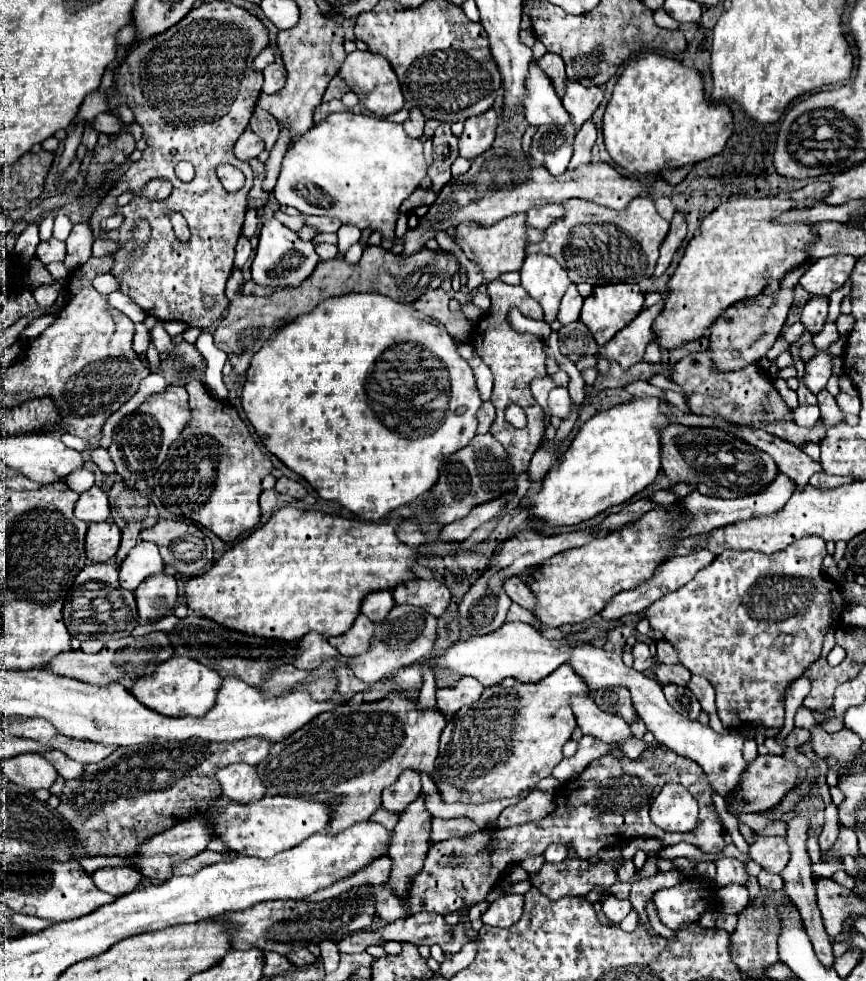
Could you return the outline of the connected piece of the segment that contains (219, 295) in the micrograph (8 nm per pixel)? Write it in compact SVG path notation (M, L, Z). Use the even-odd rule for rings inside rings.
M212 1L212 3L204 3L196 9L192 9L182 21L178 21L174 27L166 29L164 33L136 43L130 49L126 61L122 65L118 65L118 69L114 73L114 89L112 89L112 95L108 97L108 111L112 115L118 115L120 105L128 105L134 113L134 121L138 125L142 125L142 129L144 129L142 139L146 141L146 149L142 151L142 159L136 163L130 163L128 169L110 187L108 195L102 199L102 203L92 213L90 227L92 227L92 235L96 239L102 239L100 235L104 231L100 229L100 219L104 219L104 217L112 217L118 213L124 215L126 219L148 217L148 221L152 225L152 235L150 235L146 249L138 251L138 257L136 257L132 269L124 267L126 255L132 249L130 229L116 229L116 231L106 233L108 239L112 239L120 245L120 249L116 249L112 253L114 267L110 273L118 279L118 283L120 283L118 289L124 295L128 295L136 305L140 305L146 315L152 315L160 321L184 321L192 327L208 329L210 325L214 325L214 321L218 321L222 317L224 309L230 303L228 297L224 295L224 285L226 285L230 271L232 271L234 247L240 237L242 221L244 221L244 213L246 213L246 197L248 197L248 191L252 189L252 169L248 163L236 159L234 143L238 141L238 137L246 129L248 119L254 111L254 103L256 103L260 89L262 89L262 73L254 71L252 59L266 45L268 45L268 33L258 17L254 17L246 9L240 9L228 1ZM172 147L176 149L176 155L170 155ZM180 161L190 161L196 169L196 177L190 183L184 183L174 175L174 167ZM222 163L230 163L246 175L246 185L240 191L228 193L222 187L222 183L216 175L216 167ZM158 177L168 179L172 183L174 189L172 189L170 197L156 201L156 199L146 199L144 195L140 195L140 191L152 179L158 179ZM124 189L136 193L134 203L128 203L126 207L116 207L116 197ZM168 209L180 211L184 215L184 219L188 221L190 239L186 243L178 241L178 237L174 235L172 223L168 223L168 217L164 215L164 211L168 211ZM204 297L212 297L214 307L206 307Z

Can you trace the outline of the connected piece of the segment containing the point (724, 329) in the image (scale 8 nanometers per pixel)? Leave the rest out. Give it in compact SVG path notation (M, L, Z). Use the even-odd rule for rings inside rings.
M800 265L800 269L794 269L792 273L788 273L782 279L782 291L774 297L766 297L766 295L758 295L754 299L744 299L738 301L736 305L728 307L726 313L722 313L712 329L710 329L710 351L712 351L712 361L716 369L724 369L724 371L736 371L742 369L750 363L760 361L760 357L764 357L774 341L778 339L782 325L786 321L786 315L790 311L792 305L792 287L794 283L798 283L800 275L806 271L806 265Z

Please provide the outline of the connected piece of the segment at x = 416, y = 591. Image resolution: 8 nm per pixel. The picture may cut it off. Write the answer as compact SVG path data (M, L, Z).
M414 579L414 581L406 581L404 585L398 585L394 591L394 601L398 605L408 603L408 605L416 605L426 609L428 613L432 613L434 617L440 617L446 607L450 605L450 591L444 583L436 581L436 579Z

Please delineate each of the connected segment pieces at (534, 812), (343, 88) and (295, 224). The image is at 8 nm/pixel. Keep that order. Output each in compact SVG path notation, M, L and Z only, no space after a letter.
M532 791L524 801L514 807L506 807L497 819L496 827L511 827L538 821L554 811L554 797L550 793Z
M333 80L329 83L328 87L326 87L324 97L322 97L322 101L324 103L328 103L328 101L332 101L332 99L342 99L342 96L348 91L348 87L342 81L342 85L338 87L337 81Z
M280 210L275 212L275 218L278 219L284 225L288 225L292 231L300 231L302 225L304 225L304 215L296 215L296 217L290 217L282 213Z

